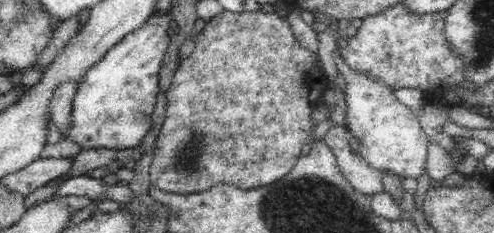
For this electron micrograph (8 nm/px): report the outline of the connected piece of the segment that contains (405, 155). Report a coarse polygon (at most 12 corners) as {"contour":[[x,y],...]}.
{"contour":[[345,75],[346,129],[367,163],[403,179],[426,168],[428,137],[393,90]]}

